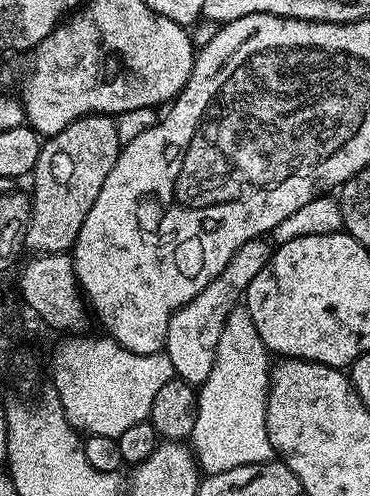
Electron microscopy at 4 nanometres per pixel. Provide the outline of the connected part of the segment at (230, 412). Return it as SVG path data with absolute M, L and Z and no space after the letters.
M235 308L226 318L224 332L220 332L218 354L215 356L211 375L197 391L196 424L192 428L188 442L203 475L228 472L228 468L240 468L240 464L268 462L275 457L272 444L268 440L266 423L271 369L272 355L267 350L264 340L260 340L260 332L256 332L252 316L244 308Z

